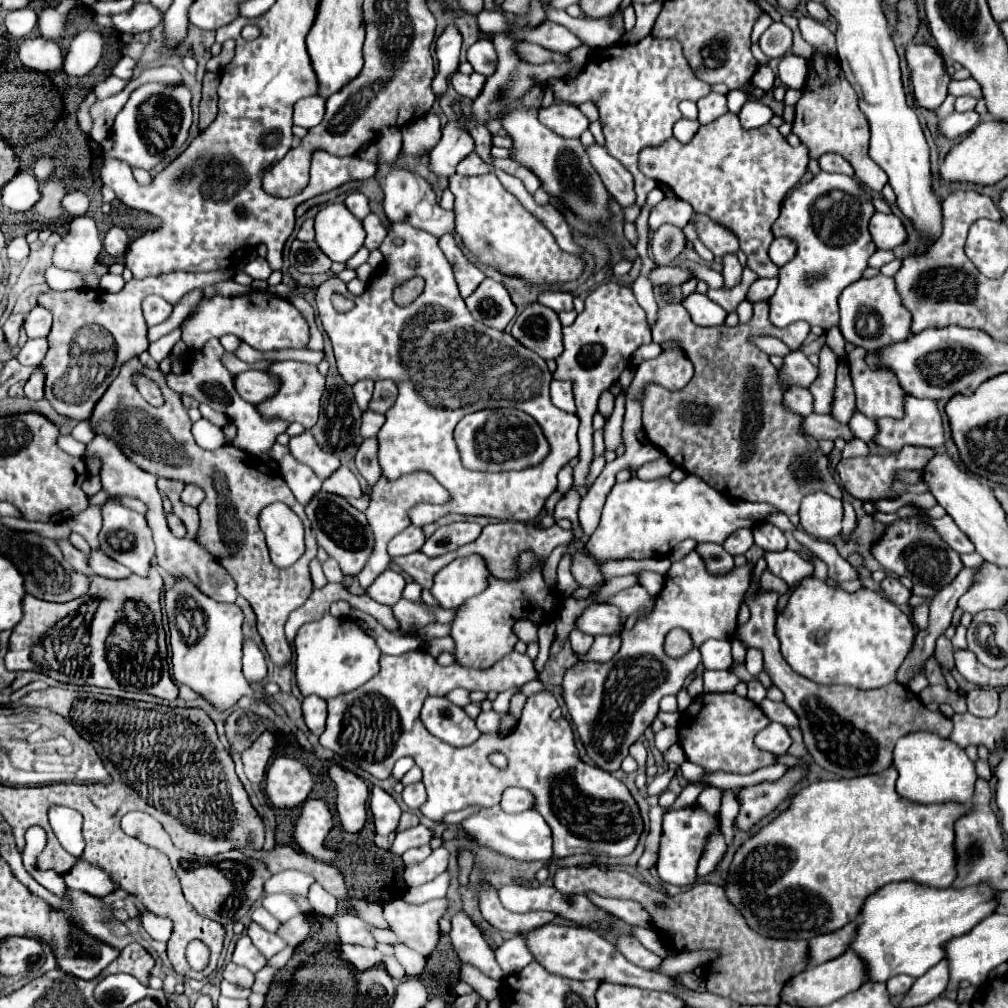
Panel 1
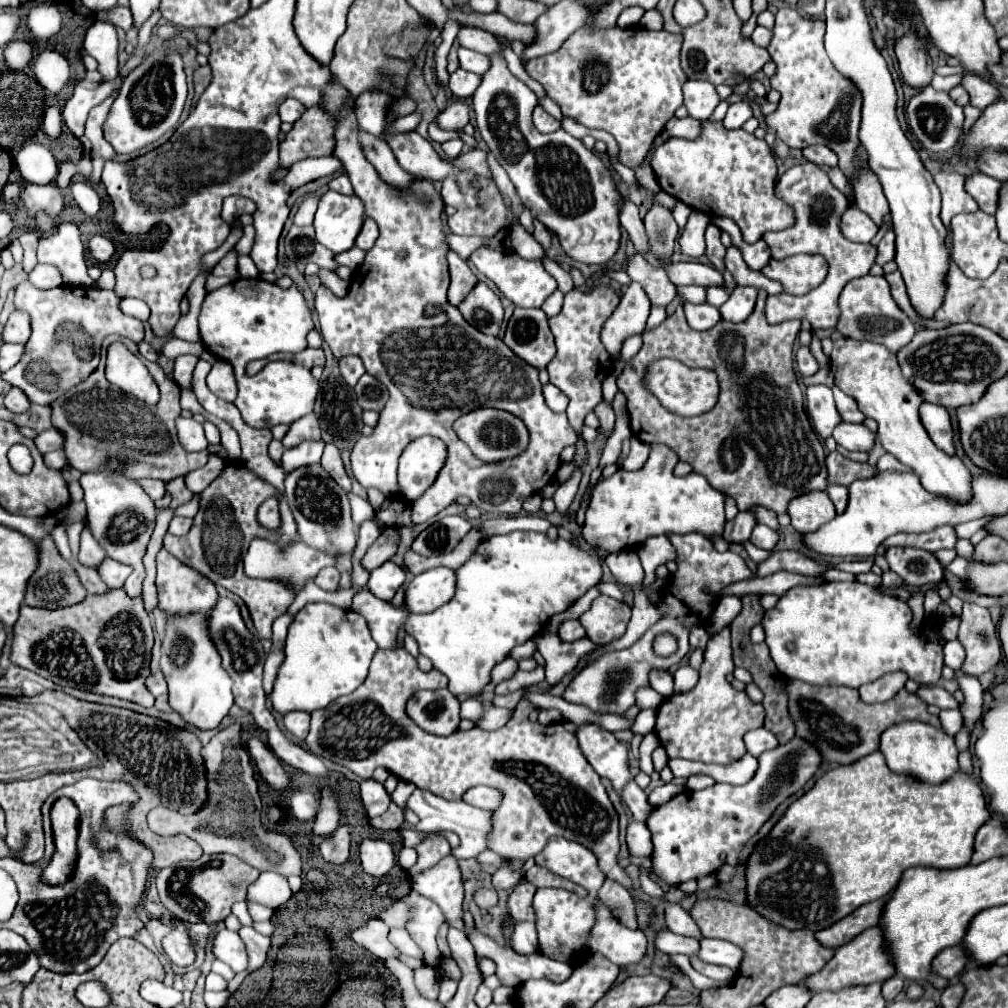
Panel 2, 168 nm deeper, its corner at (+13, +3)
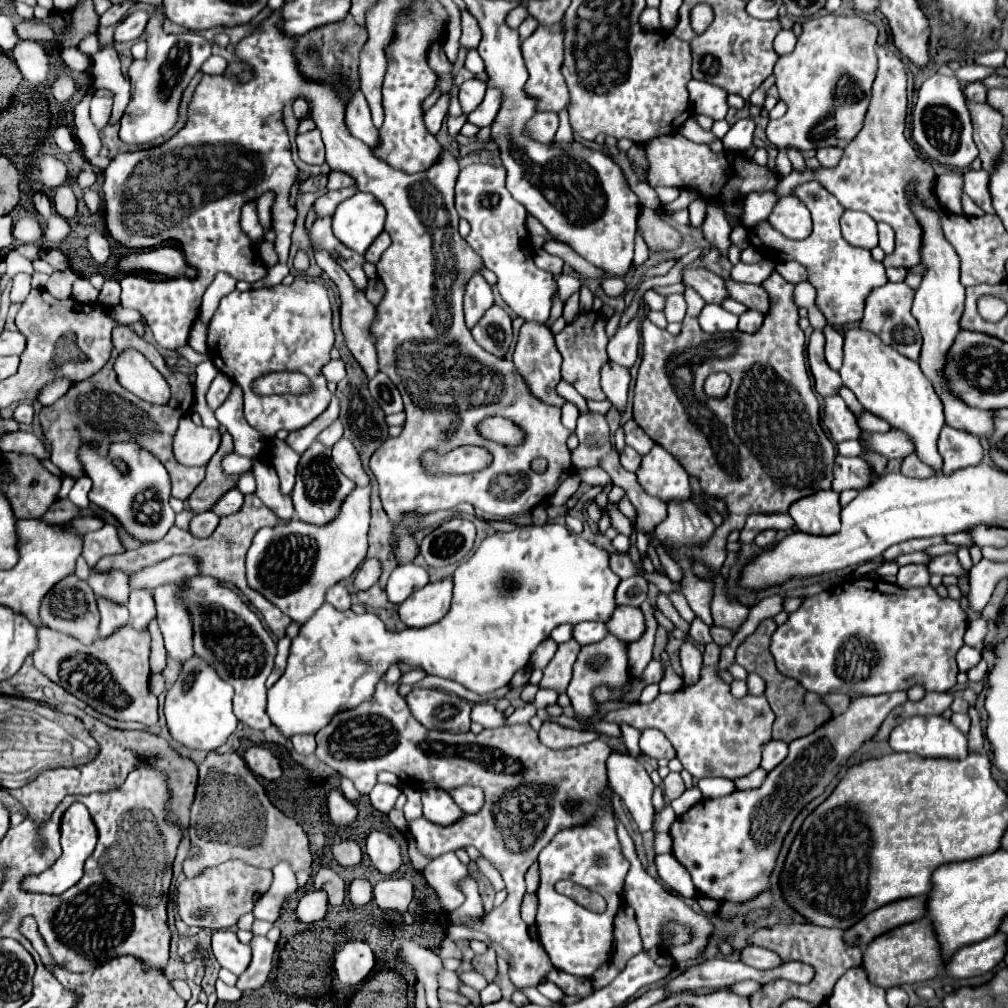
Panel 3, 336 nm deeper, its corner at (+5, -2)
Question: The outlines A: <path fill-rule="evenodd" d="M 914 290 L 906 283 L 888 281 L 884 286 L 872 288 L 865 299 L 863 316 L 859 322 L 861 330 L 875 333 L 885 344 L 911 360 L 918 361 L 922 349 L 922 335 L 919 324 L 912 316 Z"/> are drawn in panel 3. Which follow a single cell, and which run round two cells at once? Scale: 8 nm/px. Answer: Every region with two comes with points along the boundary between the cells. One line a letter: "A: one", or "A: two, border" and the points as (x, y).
A: one

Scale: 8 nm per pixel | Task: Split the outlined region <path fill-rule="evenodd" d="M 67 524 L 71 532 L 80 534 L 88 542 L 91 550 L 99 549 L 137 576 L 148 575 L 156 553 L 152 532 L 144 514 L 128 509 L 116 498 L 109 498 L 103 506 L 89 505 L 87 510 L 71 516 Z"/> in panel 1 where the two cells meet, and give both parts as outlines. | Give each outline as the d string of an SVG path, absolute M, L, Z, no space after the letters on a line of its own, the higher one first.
M109 498L103 505L101 515L103 525L98 534L99 550L119 564L126 566L131 573L143 577L148 575L155 553L152 532L145 515L121 505L118 499Z
M89 505L87 510L67 519L71 532L80 534L88 542L91 550L99 549L98 534L103 525L102 507Z

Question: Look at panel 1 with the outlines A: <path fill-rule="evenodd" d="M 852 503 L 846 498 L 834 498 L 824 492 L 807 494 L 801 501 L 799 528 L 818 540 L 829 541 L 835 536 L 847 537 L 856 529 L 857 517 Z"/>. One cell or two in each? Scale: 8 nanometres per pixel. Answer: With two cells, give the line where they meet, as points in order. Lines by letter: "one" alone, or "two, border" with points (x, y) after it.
A: two, border (843, 499), (842, 517), (840, 534)

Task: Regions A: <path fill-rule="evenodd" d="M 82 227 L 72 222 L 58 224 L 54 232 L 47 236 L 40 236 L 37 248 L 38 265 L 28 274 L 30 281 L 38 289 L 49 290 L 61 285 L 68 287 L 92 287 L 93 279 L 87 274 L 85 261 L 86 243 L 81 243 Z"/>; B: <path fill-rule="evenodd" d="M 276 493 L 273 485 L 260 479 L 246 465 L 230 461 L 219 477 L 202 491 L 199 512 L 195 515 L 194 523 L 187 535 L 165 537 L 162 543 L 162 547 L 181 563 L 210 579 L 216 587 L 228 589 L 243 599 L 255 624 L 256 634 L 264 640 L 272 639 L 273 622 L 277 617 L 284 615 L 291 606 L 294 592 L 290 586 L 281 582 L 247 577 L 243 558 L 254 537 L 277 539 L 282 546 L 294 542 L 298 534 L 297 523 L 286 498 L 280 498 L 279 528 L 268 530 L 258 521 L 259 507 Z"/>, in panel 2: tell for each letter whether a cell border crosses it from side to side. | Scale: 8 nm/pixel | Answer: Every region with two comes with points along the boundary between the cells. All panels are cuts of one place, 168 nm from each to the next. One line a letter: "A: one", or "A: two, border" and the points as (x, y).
A: two, border (38, 264), (49, 263), (54, 265), (61, 274), (64, 283)
B: one

